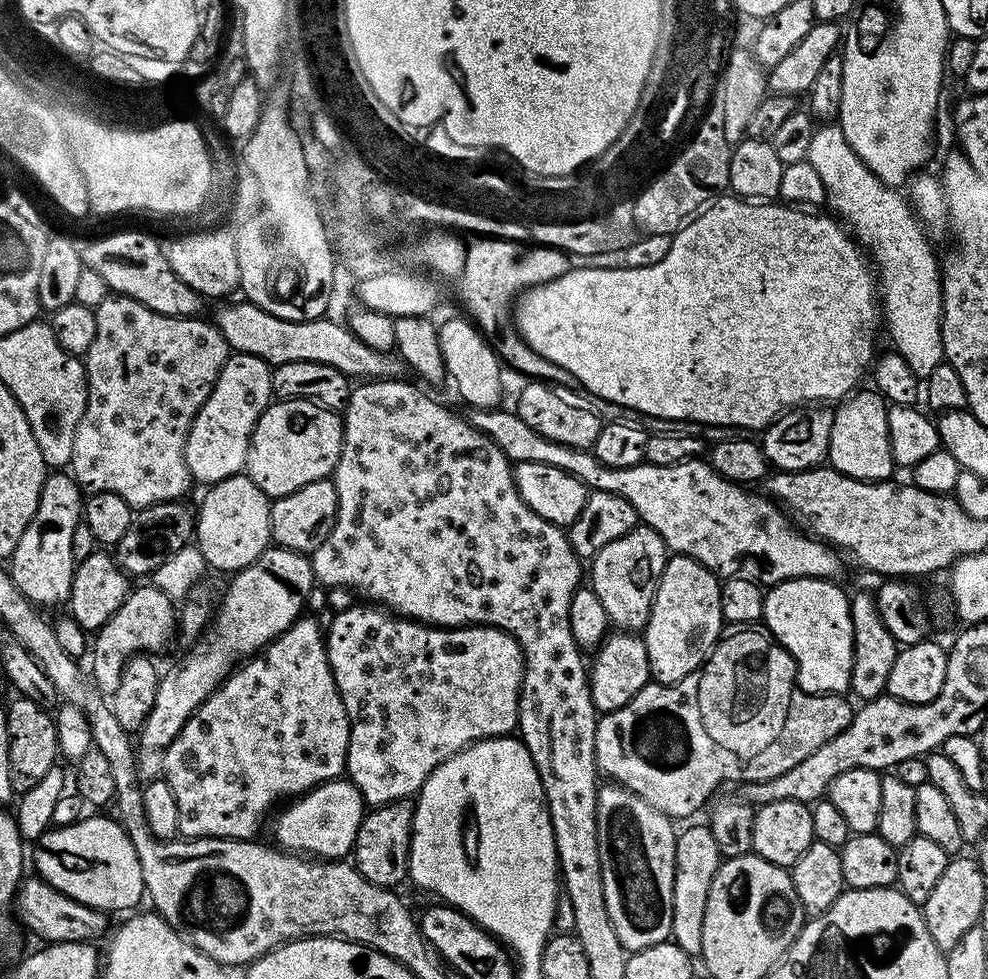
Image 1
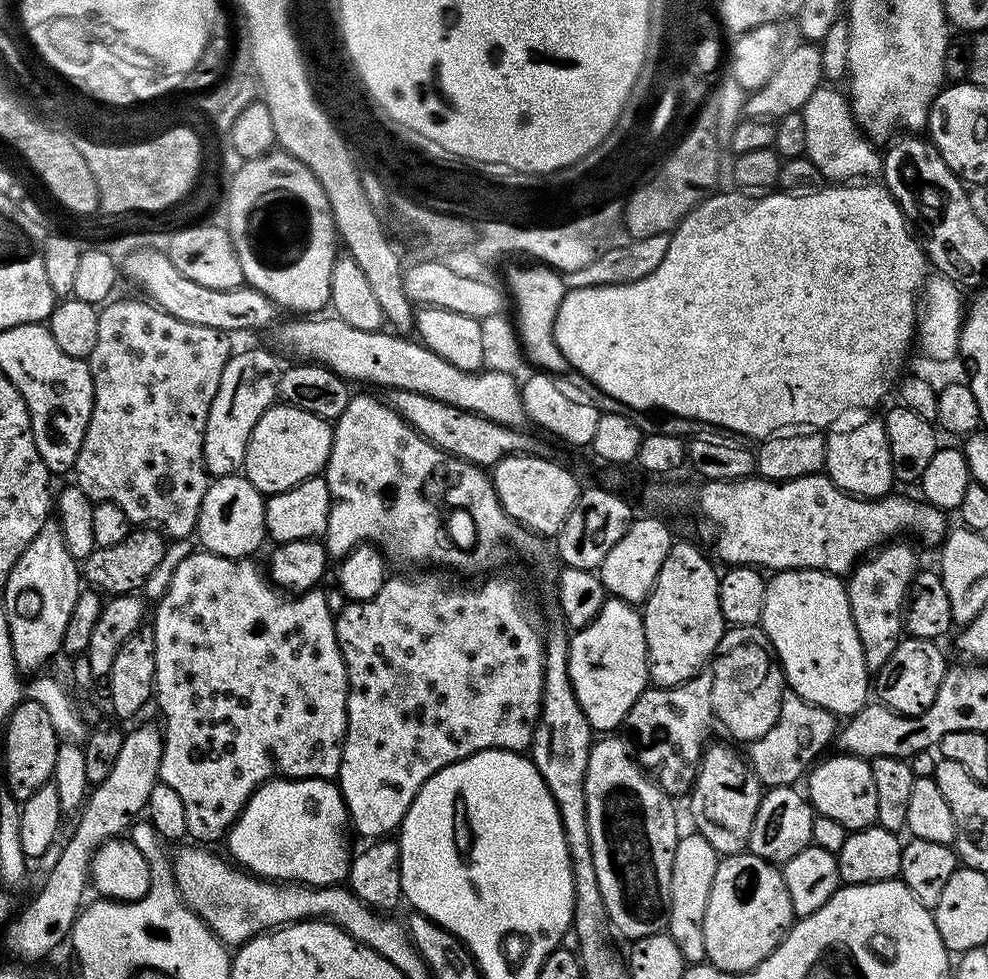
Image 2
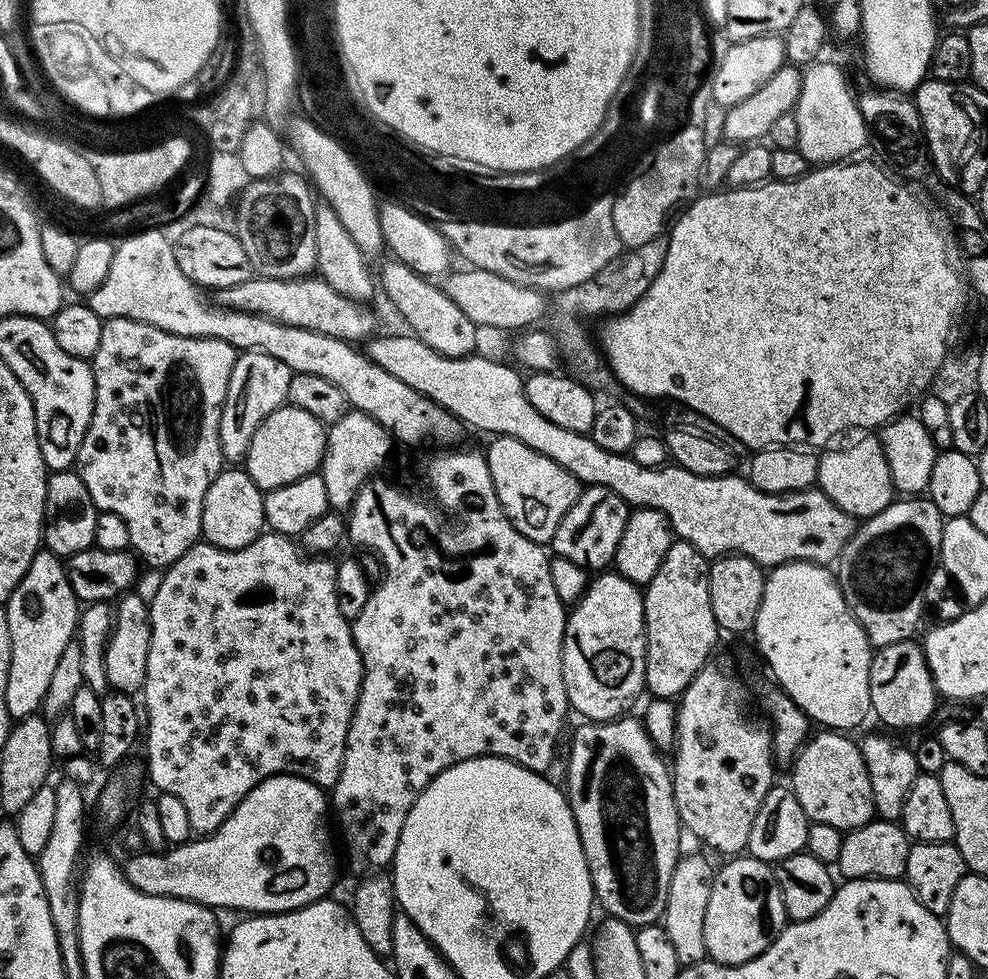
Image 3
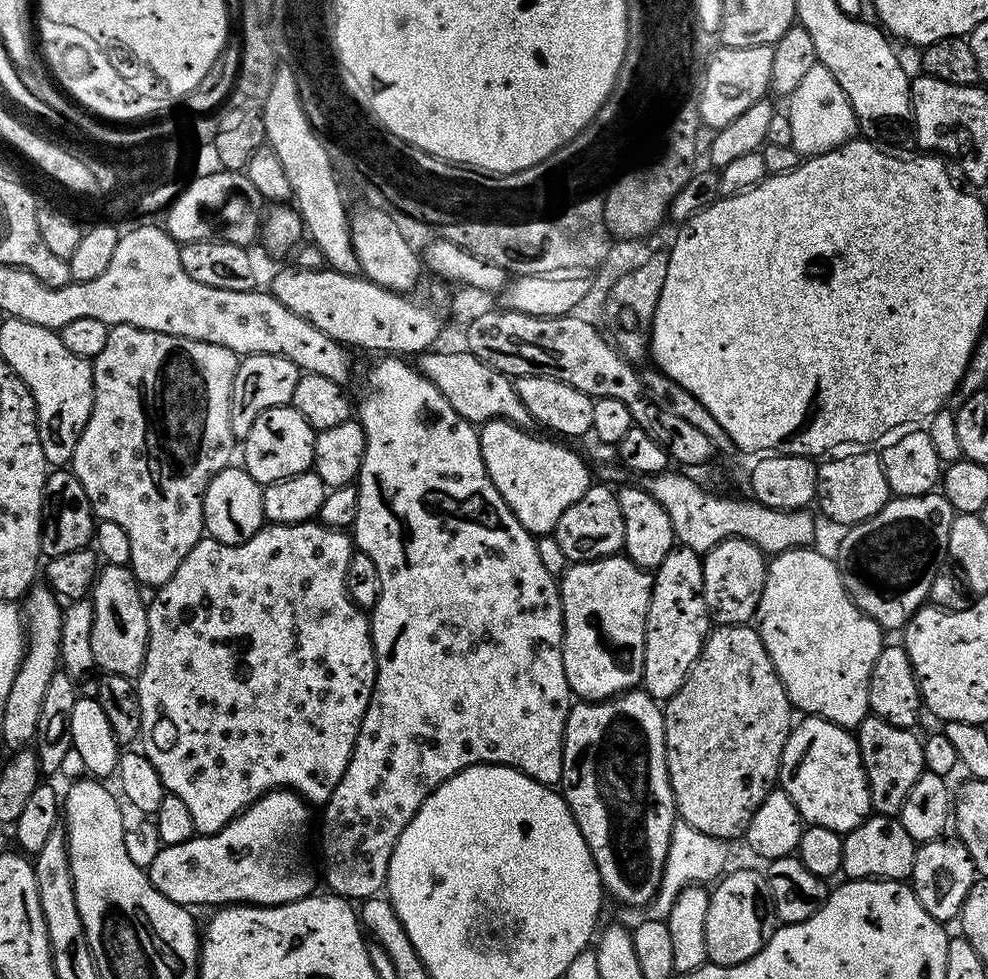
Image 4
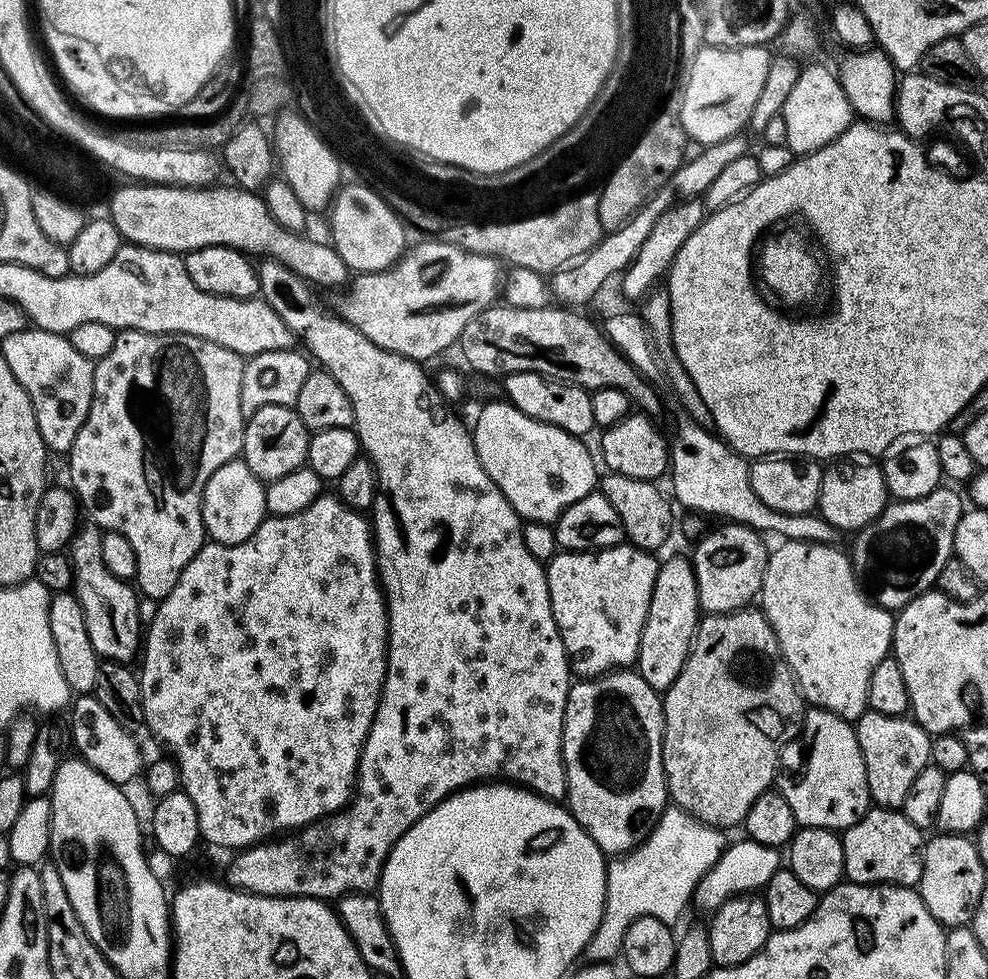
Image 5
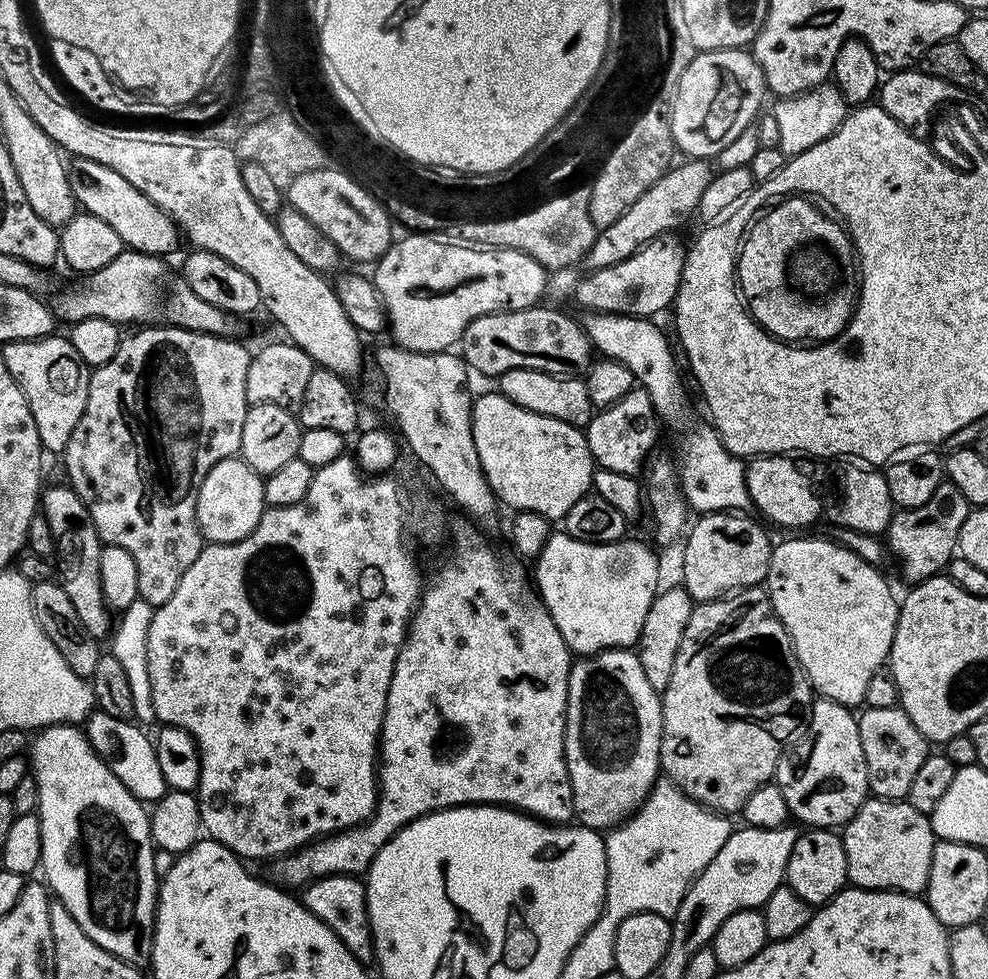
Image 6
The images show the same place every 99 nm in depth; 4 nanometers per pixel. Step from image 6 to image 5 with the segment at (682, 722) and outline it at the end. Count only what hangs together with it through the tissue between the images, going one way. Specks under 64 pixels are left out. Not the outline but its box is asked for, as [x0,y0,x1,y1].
[662,606,806,830]

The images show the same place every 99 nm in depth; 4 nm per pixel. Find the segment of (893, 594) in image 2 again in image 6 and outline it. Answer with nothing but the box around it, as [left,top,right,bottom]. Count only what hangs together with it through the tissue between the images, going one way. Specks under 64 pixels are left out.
[886,482,970,582]

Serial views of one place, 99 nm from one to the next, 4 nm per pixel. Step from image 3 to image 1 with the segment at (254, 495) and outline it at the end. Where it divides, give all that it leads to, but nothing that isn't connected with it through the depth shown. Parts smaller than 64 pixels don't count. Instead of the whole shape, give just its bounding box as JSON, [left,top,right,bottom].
[194,474,270,574]

